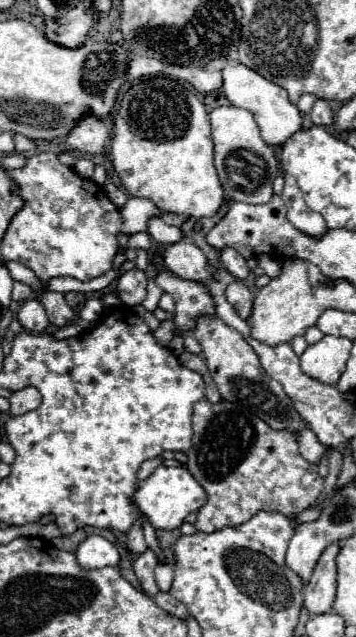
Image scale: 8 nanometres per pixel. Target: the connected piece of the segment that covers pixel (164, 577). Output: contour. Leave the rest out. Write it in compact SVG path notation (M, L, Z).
M172 563L156 567L156 583L158 583L158 587L162 591L170 591L170 587L172 587L172 573L174 573Z

